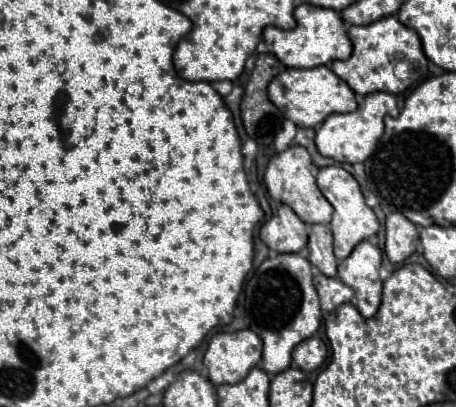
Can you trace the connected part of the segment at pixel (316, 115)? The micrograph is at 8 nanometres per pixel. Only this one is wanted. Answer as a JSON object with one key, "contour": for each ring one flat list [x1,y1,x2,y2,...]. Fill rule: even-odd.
{"contour":[[317,66,309,70,287,68,275,76,269,84,269,100,283,112,283,116,301,128,313,128,321,124,329,114,353,112,357,108,355,92,327,66]]}

